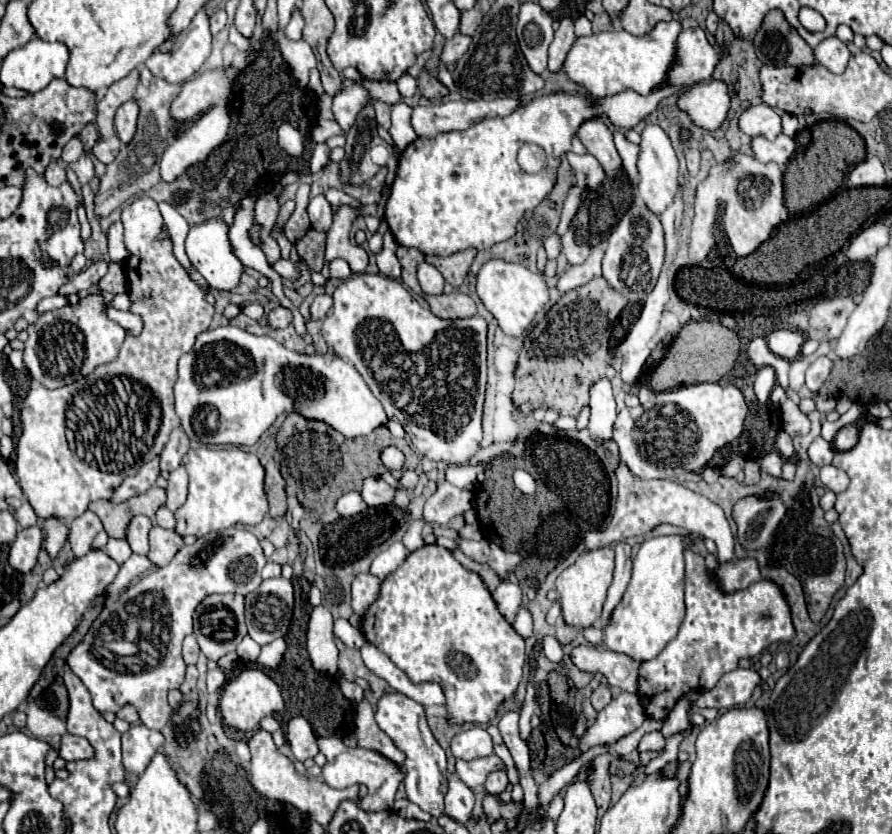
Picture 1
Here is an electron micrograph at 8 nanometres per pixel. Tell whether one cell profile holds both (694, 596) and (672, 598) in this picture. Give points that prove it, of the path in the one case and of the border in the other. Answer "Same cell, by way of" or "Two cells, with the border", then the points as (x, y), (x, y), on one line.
Two cells, with the border (661, 652), (671, 641), (675, 640), (679, 627), (683, 624), (683, 619), (686, 615), (686, 605), (684, 602), (686, 563), (684, 552), (688, 548)

